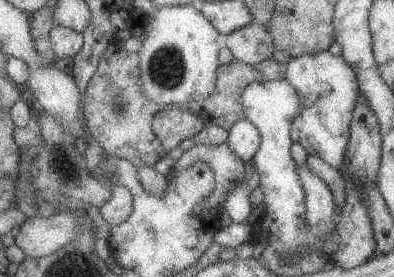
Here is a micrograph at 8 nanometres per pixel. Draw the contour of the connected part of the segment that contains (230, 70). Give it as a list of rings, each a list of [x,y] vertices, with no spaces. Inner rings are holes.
[[[272,58],[254,65],[234,59],[227,66],[219,65],[216,68],[214,91],[210,95],[196,101],[188,101],[183,107],[198,115],[203,122],[203,127],[217,125],[228,131],[237,121],[245,119],[242,106],[239,104],[239,94],[242,93],[243,87],[253,81],[263,83],[275,79],[285,79],[284,70],[285,65],[275,62]]]

